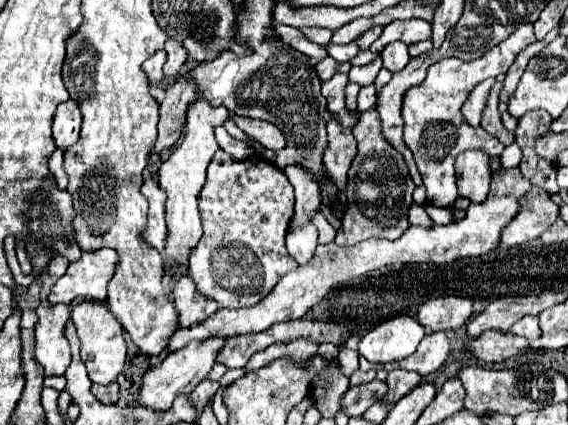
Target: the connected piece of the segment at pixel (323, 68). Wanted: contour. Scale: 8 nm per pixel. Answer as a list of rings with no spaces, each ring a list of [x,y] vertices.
[[[326,56],[318,66],[316,66],[316,74],[318,74],[318,78],[324,82],[324,80],[330,80],[336,72],[344,72],[344,74],[348,74],[348,70],[350,70],[350,64],[348,62],[344,62],[344,64],[338,64],[334,58],[330,58],[330,56]]]

